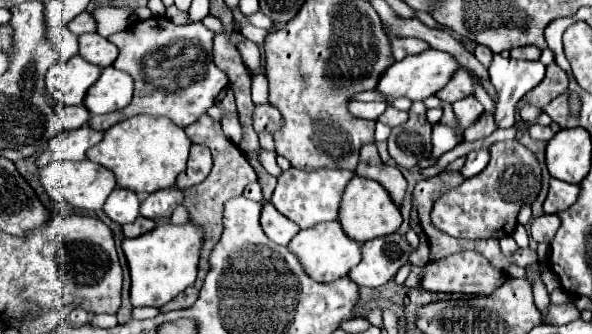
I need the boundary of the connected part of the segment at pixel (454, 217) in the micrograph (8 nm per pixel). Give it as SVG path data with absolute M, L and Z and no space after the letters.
M517 140L495 142L487 168L465 180L461 186L445 192L431 210L431 222L437 230L453 238L501 238L513 234L519 208L533 204L541 190L541 166L537 156Z

